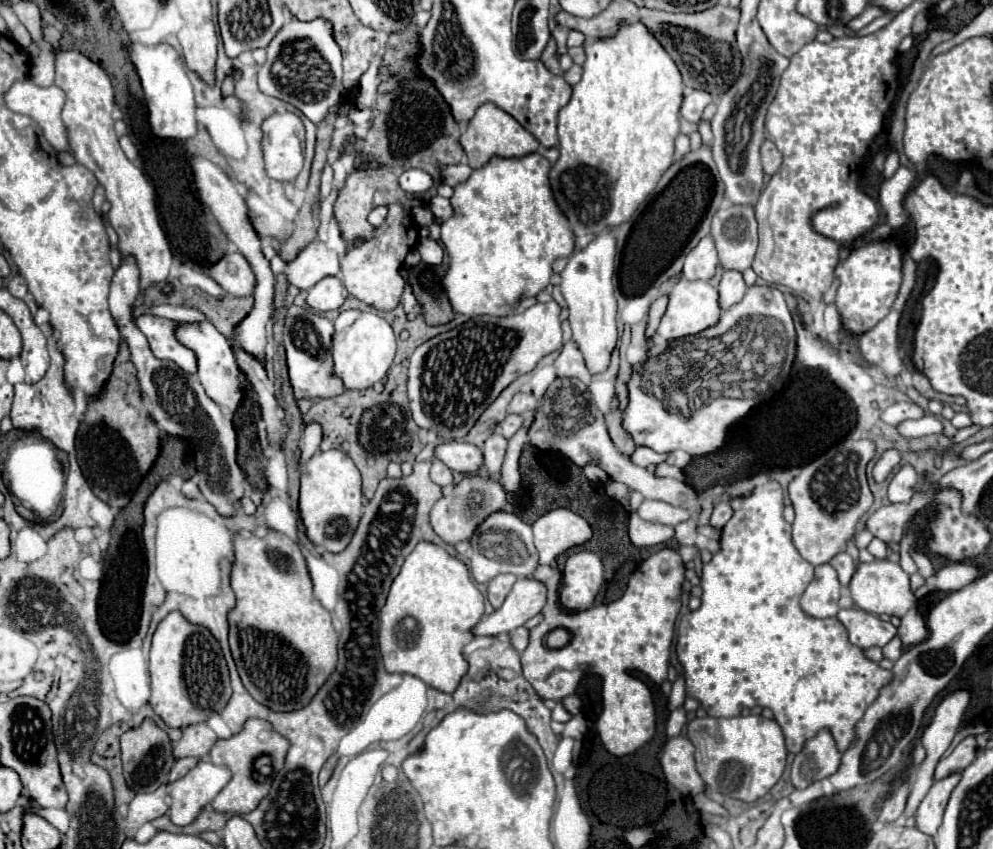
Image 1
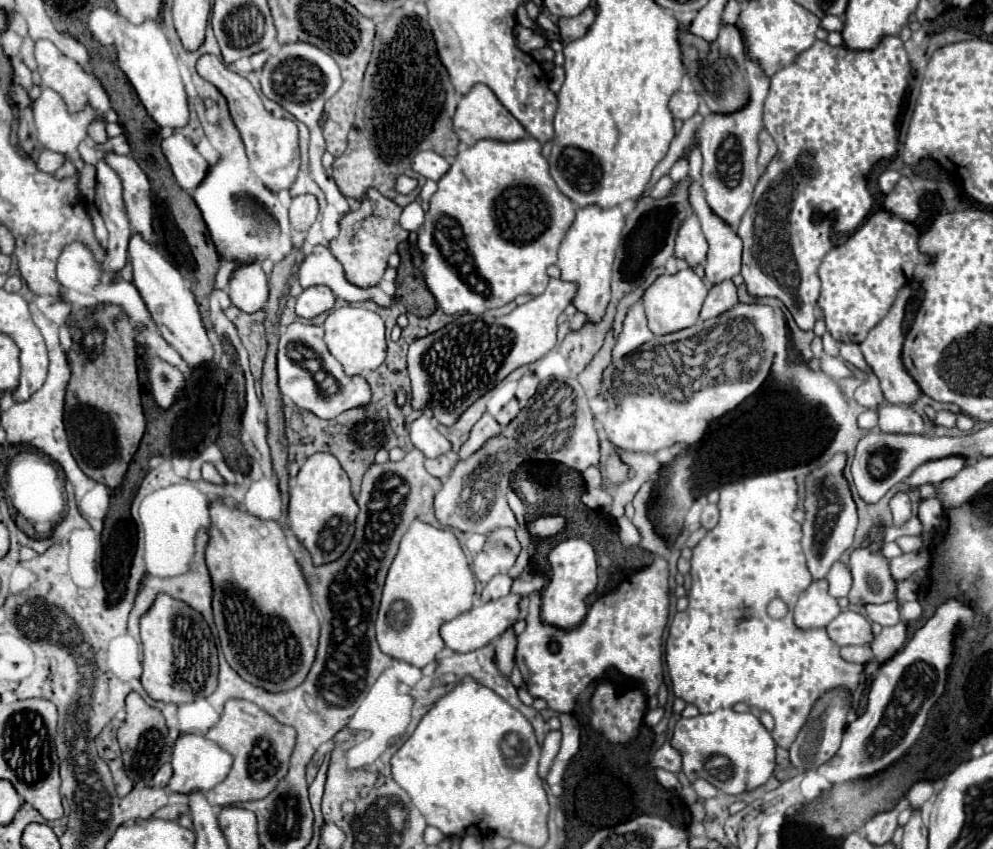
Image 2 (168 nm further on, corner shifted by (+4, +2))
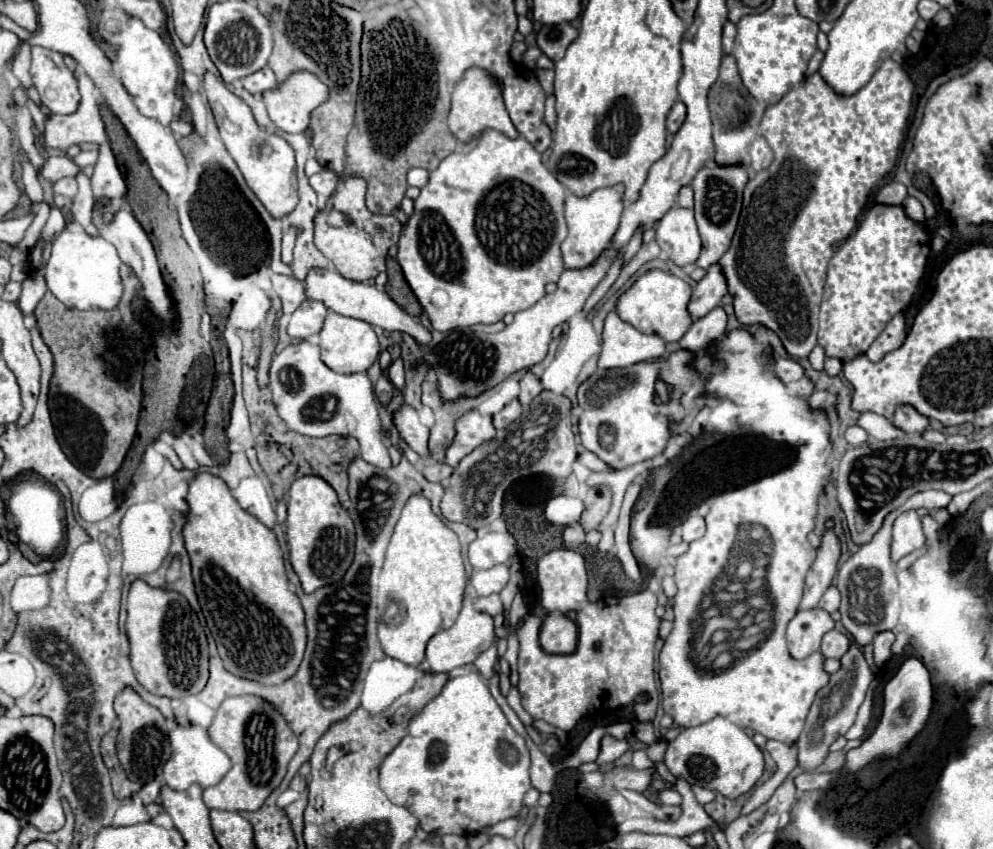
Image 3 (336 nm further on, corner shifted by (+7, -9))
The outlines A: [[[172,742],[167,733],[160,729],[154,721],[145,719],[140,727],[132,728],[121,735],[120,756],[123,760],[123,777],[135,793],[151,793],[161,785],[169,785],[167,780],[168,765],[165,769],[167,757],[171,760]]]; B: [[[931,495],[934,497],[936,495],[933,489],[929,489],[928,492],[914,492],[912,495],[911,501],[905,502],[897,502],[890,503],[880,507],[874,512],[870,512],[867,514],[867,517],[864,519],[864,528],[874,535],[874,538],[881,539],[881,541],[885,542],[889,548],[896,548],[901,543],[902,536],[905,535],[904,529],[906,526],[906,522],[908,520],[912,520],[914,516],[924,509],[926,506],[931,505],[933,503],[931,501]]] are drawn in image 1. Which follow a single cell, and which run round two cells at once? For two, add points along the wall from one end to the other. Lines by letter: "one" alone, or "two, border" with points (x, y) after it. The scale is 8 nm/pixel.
A: one
B: one

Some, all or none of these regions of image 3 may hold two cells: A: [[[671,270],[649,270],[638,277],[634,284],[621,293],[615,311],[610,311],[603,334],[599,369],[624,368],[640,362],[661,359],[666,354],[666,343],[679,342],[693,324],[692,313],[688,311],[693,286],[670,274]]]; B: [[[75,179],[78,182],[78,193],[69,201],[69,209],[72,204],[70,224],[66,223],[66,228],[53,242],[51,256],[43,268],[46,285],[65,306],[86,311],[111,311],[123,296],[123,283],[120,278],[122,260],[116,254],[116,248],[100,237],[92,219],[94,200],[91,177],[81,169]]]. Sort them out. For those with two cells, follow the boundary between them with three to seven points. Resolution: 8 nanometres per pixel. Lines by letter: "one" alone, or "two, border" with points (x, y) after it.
A: two, border (614, 311), (625, 321), (628, 321), (644, 333), (655, 333), (665, 343)
B: two, border (70, 220), (75, 220), (93, 237), (99, 237)

